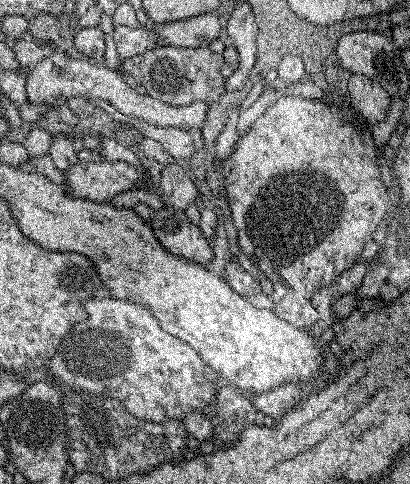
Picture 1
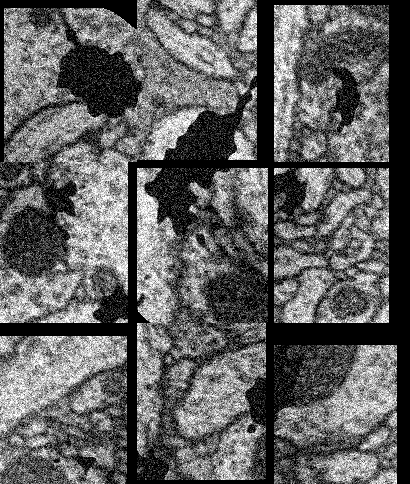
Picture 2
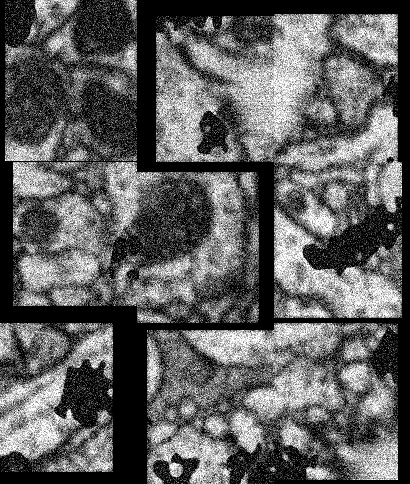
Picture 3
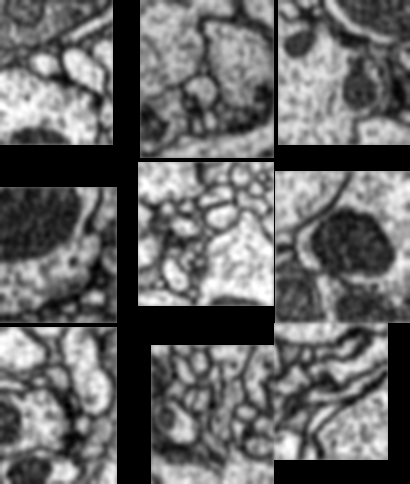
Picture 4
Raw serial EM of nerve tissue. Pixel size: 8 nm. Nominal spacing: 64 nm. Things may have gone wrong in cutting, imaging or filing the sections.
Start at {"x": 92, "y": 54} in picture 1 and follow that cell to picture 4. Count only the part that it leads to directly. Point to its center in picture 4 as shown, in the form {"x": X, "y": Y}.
{"x": 222, "y": 216}

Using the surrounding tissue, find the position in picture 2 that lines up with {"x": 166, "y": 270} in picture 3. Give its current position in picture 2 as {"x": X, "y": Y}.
{"x": 245, "y": 464}

